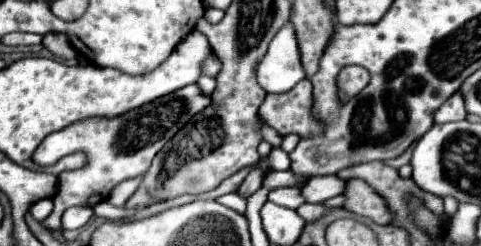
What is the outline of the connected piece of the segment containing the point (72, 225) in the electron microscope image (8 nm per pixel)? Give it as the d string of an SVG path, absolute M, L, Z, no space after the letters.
M84 205L70 207L62 215L62 229L80 229L80 227L84 227L90 221L92 215L94 213L92 213L90 207L84 207Z

